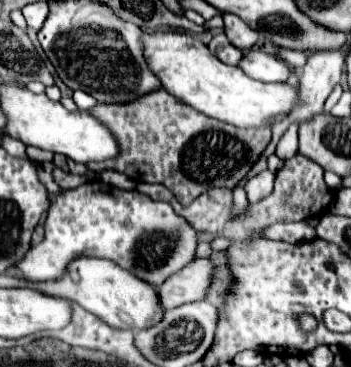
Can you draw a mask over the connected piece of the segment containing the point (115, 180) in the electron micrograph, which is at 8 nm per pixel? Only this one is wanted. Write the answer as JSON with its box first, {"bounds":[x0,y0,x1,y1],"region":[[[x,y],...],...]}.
{"bounds":[100,170,136,190],"region":[[[106,170],[100,174],[100,178],[106,182],[106,184],[112,184],[116,188],[122,188],[122,190],[134,190],[136,188],[136,182],[132,182],[132,178],[116,172],[116,170]]]}

